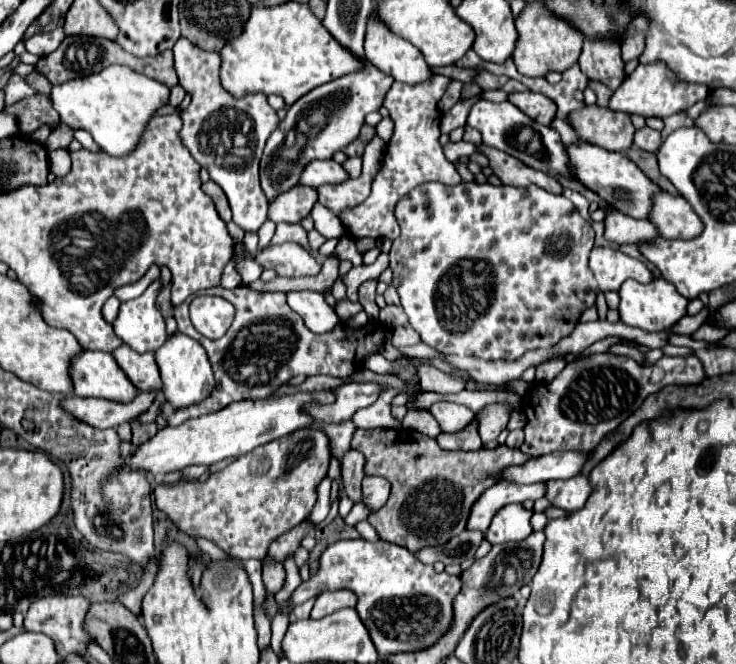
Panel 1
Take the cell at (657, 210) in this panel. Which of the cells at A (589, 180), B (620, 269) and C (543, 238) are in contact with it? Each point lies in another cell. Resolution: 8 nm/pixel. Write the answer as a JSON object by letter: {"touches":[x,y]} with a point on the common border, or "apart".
{"A":{"touches":[651,203]},"B":"apart","C":"apart"}

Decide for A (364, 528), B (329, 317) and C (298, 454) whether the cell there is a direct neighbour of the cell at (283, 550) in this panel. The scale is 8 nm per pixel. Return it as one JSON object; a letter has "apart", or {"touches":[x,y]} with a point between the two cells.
{"A":"apart","B":"apart","C":{"touches":[284,533]}}

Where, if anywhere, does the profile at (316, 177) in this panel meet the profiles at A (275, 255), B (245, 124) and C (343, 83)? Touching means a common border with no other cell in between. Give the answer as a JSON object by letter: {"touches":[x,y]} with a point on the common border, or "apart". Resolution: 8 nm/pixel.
{"A":"apart","B":"apart","C":{"touches":[308,164]}}

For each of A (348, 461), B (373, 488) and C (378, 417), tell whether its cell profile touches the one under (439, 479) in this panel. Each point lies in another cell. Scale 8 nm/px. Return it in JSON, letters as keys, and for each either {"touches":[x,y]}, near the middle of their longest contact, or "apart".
{"A":{"touches":[364,458]},"B":{"touches":[389,492]},"C":{"touches":[378,427]}}

